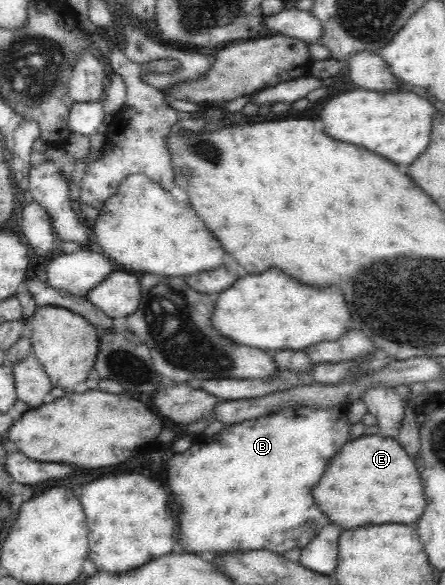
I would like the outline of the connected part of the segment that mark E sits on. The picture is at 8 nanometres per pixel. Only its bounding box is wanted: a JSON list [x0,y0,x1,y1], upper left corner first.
[311,430,427,530]

